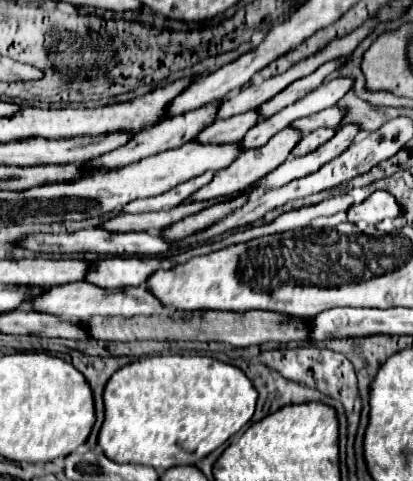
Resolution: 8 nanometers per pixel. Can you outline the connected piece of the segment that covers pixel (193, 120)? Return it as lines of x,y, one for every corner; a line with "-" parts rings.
204,105
200,109
194,109
194,111
188,111
188,113
170,117
170,119
164,119
164,121
156,123
152,129
144,129
140,133
134,133
132,141
128,141
120,149
114,149
112,153
104,153
102,157
96,157
96,159
84,161
84,163
86,165
100,165
102,169
120,169
124,165
136,163
136,161
140,161
144,157
150,157
150,155
156,155
156,153
162,153
162,151
168,151
168,149
176,149
178,145
184,145
190,139
194,139
196,133
200,133
204,127
208,127
210,123
214,123
216,111
218,111
216,105

